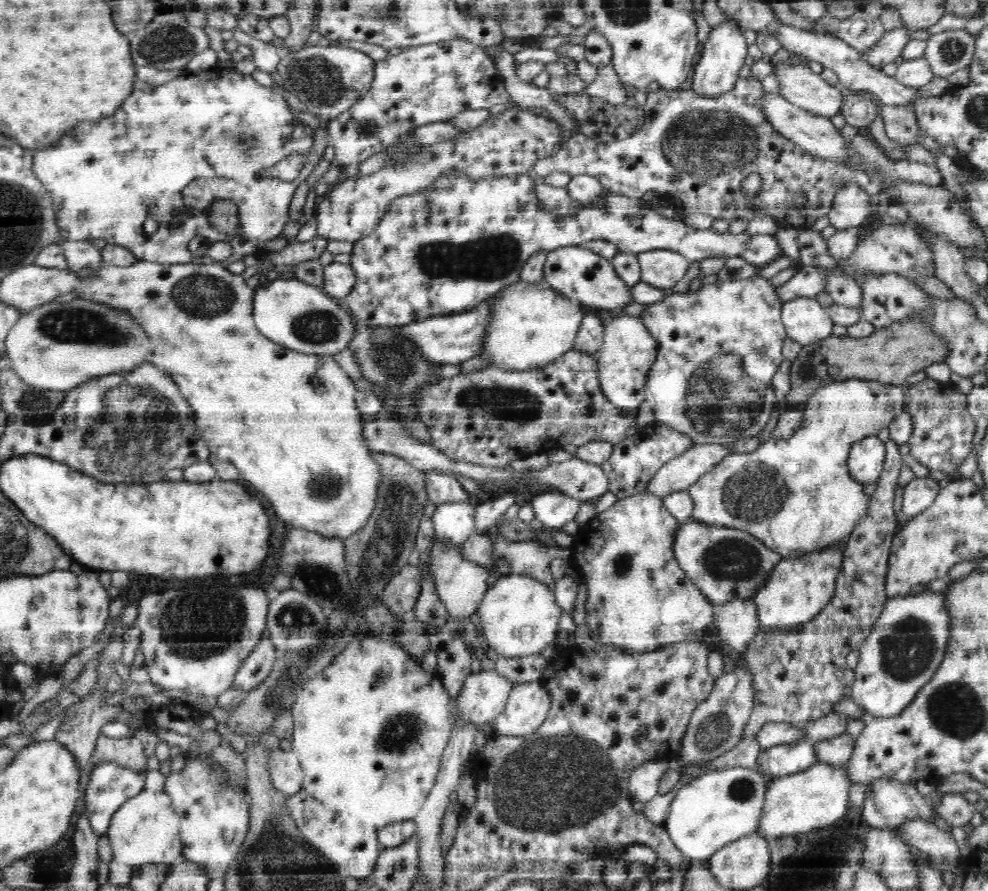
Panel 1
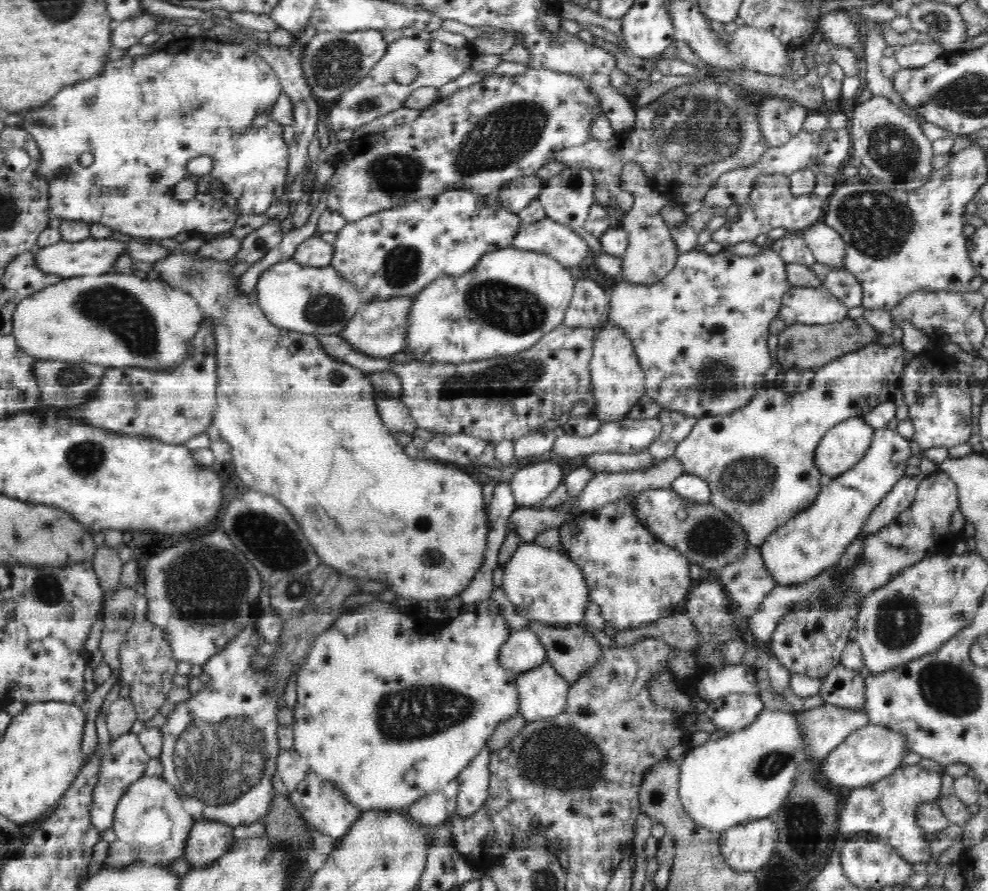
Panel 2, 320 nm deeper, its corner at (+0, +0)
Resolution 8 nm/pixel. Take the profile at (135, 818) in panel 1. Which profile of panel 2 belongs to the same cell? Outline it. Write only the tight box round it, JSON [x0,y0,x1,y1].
[113,777,195,858]

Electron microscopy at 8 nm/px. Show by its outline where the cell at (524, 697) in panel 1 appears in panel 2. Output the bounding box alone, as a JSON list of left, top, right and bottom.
[516,662,570,723]

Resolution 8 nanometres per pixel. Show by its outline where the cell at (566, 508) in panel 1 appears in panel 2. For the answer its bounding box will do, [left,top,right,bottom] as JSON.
[511,459,566,509]

